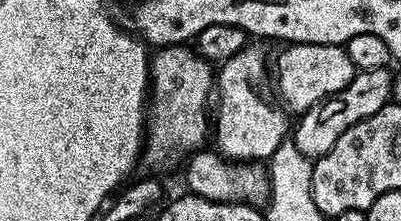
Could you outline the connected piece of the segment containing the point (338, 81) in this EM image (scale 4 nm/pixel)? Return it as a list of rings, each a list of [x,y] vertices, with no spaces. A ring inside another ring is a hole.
[[[292,44],[287,49],[276,66],[276,82],[280,85],[280,98],[285,102],[283,105],[293,115],[299,116],[323,98],[342,92],[342,88],[349,86],[358,73],[344,46]]]

